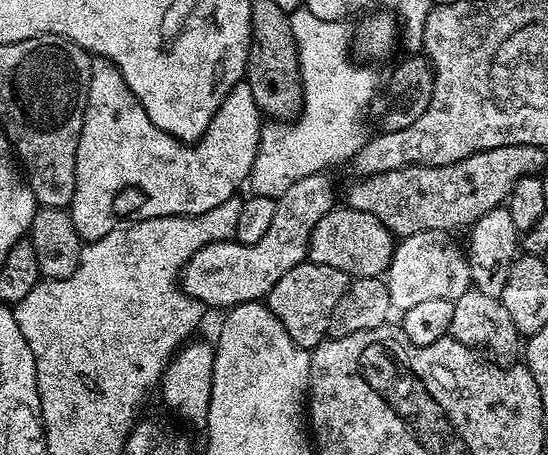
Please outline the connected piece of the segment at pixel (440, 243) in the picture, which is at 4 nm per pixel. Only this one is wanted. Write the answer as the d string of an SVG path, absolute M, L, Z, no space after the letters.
M425 230L412 236L402 237L395 245L395 253L385 273L392 309L402 310L417 306L432 298L456 300L471 287L471 271L467 253L455 245L454 235L437 230Z

